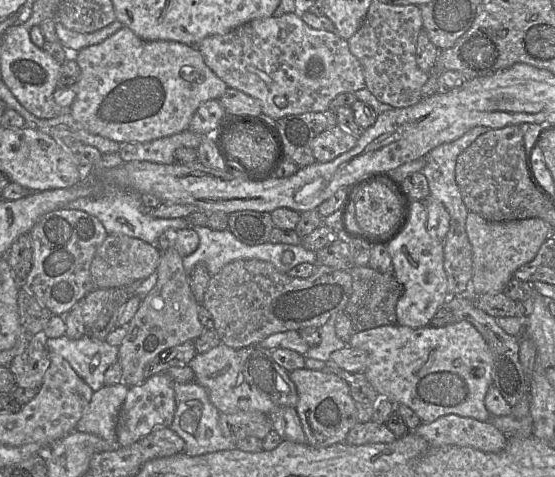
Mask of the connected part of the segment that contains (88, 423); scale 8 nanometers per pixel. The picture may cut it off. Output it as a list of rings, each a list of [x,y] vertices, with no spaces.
[[[121,382],[104,385],[95,391],[75,430],[117,443],[117,418],[128,389],[129,387]]]

